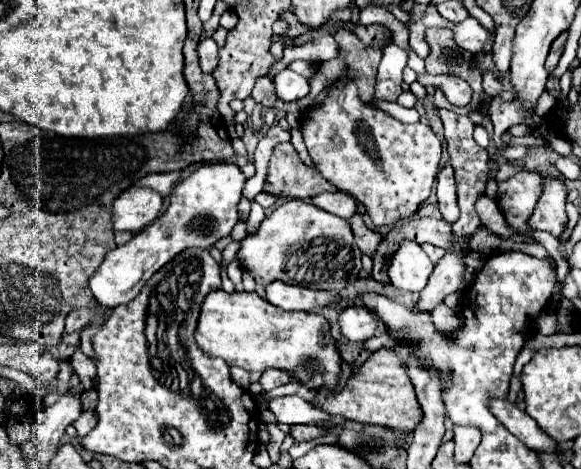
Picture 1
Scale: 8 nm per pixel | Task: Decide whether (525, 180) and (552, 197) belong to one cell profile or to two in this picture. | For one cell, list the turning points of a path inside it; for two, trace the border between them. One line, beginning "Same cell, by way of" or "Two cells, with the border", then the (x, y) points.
Two cells, with the border (533, 229), (529, 224), (529, 220), (538, 201), (541, 199), (544, 186), (543, 178), (545, 176)

